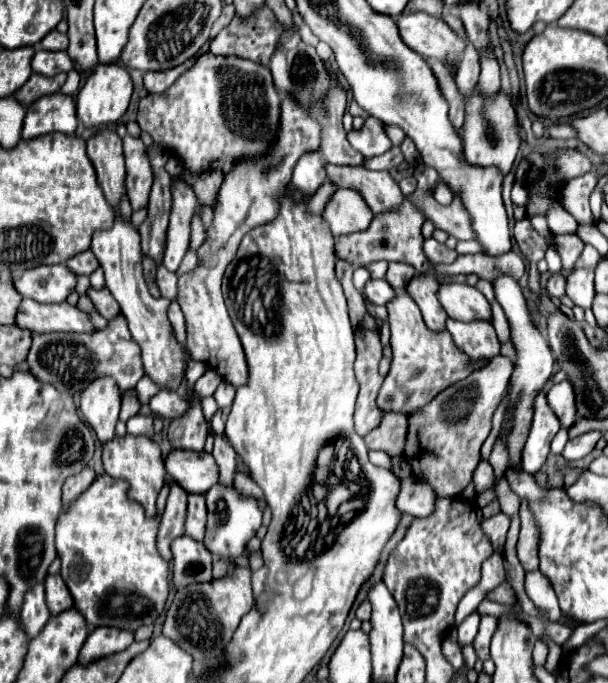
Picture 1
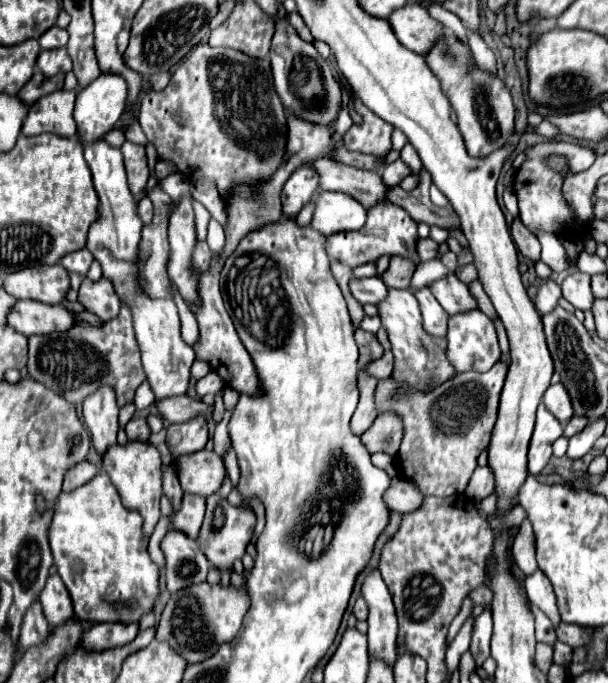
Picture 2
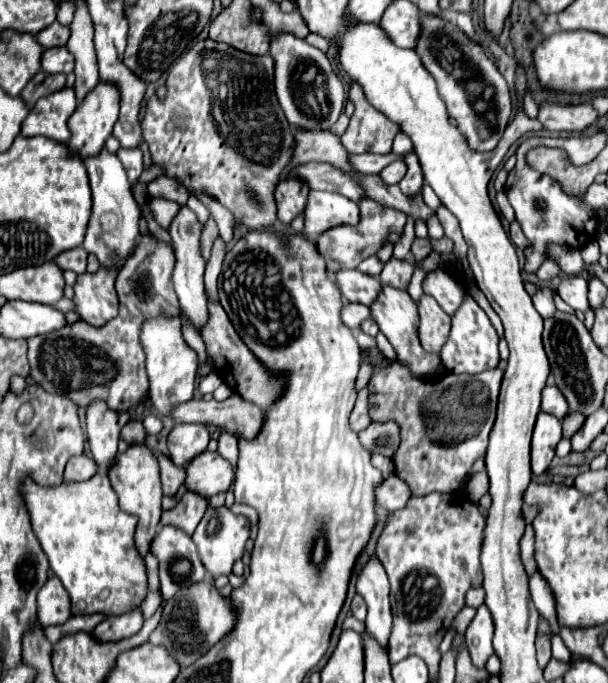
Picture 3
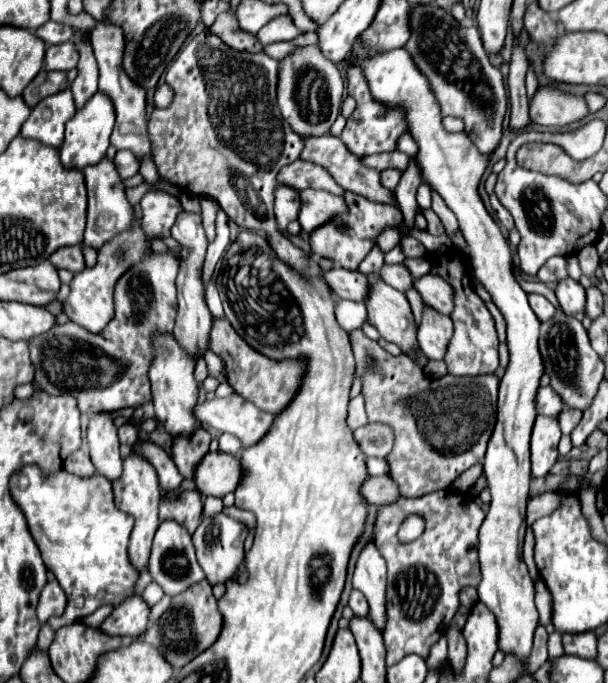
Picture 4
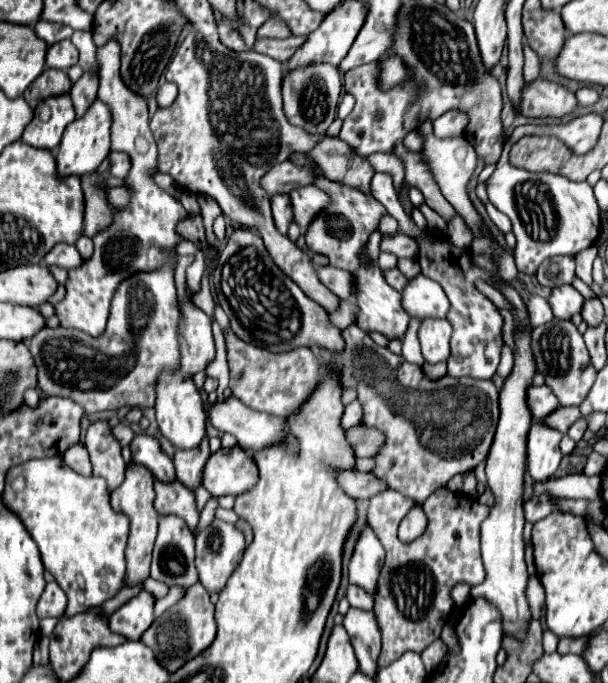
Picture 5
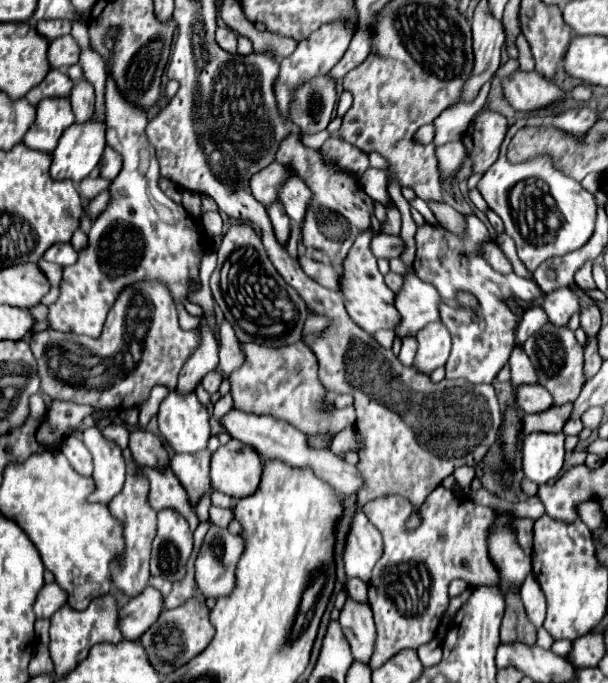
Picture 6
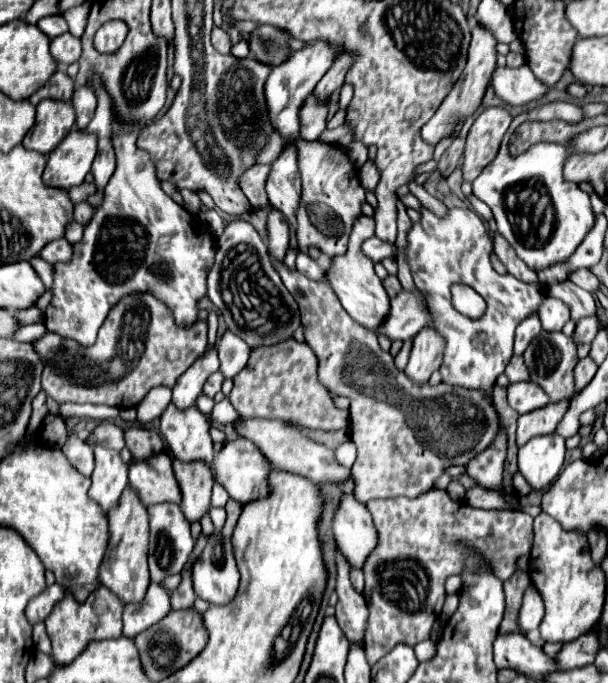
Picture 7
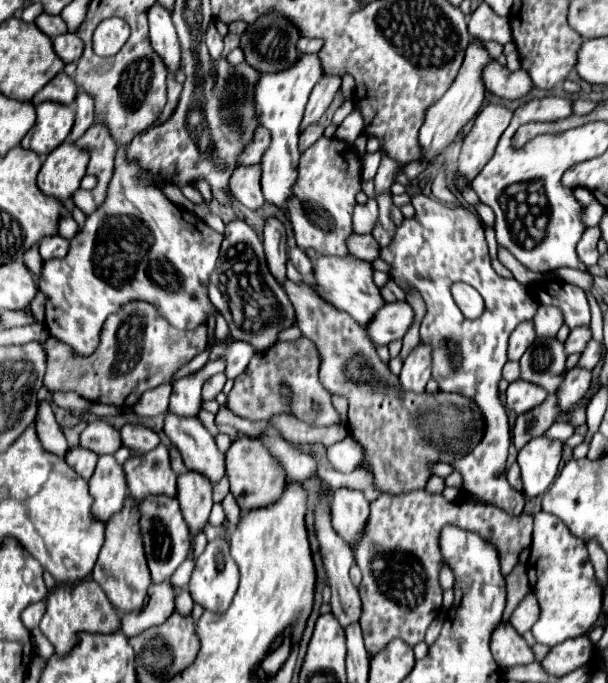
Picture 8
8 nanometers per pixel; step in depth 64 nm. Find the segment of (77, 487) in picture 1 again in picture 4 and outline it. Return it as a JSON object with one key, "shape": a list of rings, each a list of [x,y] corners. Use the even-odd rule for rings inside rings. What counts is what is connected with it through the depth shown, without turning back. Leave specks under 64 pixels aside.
{"shape":[[[84,450],[72,452],[64,462],[64,470],[74,474],[74,476],[80,476],[80,478],[90,478],[96,472],[90,456]]]}

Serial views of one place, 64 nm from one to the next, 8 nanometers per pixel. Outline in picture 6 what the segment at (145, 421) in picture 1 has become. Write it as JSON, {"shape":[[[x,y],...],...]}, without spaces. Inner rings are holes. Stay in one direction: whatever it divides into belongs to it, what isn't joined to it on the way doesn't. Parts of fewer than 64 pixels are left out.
{"shape":[[[110,424],[104,428],[104,436],[108,440],[114,440],[120,448],[128,446],[128,434],[130,434],[130,430],[124,424]]]}

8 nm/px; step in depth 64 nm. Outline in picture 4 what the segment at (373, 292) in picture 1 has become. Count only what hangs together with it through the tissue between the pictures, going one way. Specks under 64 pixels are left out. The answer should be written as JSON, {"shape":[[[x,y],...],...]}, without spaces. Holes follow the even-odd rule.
{"shape":[[[332,268],[330,272],[324,274],[324,280],[332,288],[332,292],[338,298],[354,300],[354,302],[364,302],[368,292],[370,292],[370,280],[366,274],[358,270],[344,270],[344,268]]]}

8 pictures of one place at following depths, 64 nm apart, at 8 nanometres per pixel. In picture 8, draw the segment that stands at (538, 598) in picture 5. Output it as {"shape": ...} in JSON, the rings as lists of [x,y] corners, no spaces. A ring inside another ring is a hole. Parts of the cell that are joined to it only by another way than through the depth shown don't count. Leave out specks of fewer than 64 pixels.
{"shape":[[[530,592],[524,596],[524,600],[518,604],[518,608],[514,610],[512,618],[510,618],[510,624],[520,632],[528,632],[532,628],[532,624],[540,618],[540,608],[538,608],[538,600],[536,596]]]}

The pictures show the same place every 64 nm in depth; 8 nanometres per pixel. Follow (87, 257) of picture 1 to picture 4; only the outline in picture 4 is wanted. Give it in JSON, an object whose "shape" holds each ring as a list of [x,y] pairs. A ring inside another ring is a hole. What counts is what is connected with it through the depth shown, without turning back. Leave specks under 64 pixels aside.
{"shape":[[[68,246],[68,248],[60,248],[50,256],[50,262],[56,268],[66,268],[70,272],[80,272],[86,268],[84,264],[84,254],[82,254],[82,246]]]}

